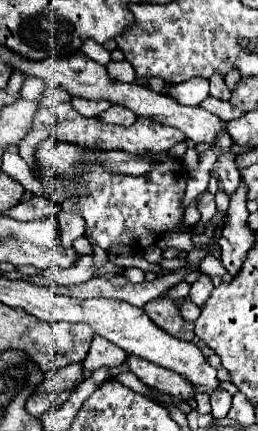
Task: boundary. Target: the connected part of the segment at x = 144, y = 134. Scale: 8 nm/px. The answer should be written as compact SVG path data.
M62 103L54 109L54 117L56 117L56 137L60 141L66 143L76 143L82 147L90 147L90 149L124 149L128 153L140 155L140 153L162 153L162 151L170 151L176 143L184 141L184 133L150 121L148 117L138 117L134 125L130 127L122 127L122 125L106 125L102 123L98 117L82 117L70 103Z

